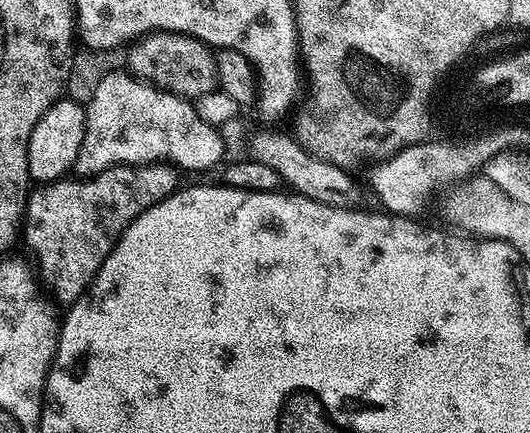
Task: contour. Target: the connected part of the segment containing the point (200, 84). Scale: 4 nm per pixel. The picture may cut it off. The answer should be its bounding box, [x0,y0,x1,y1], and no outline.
[127,32,220,100]

